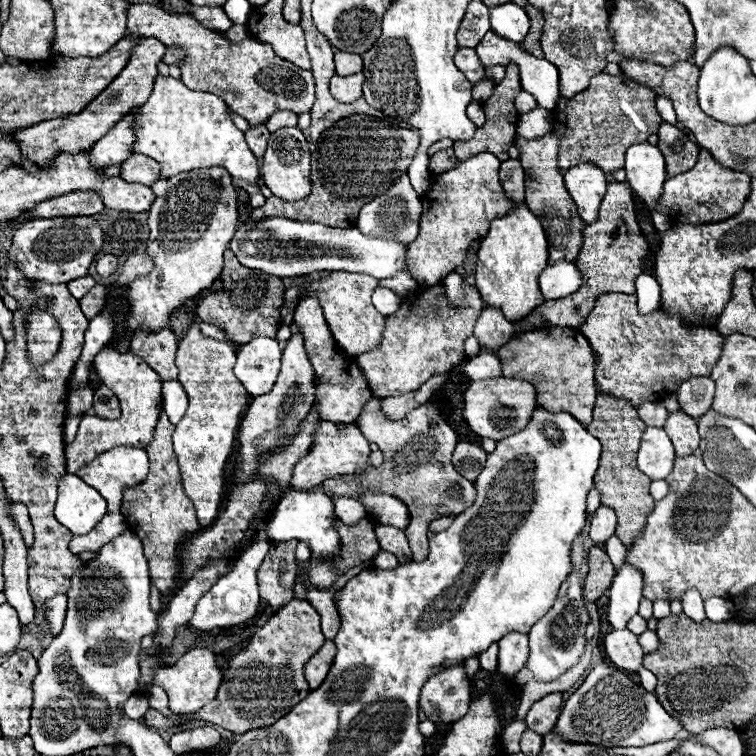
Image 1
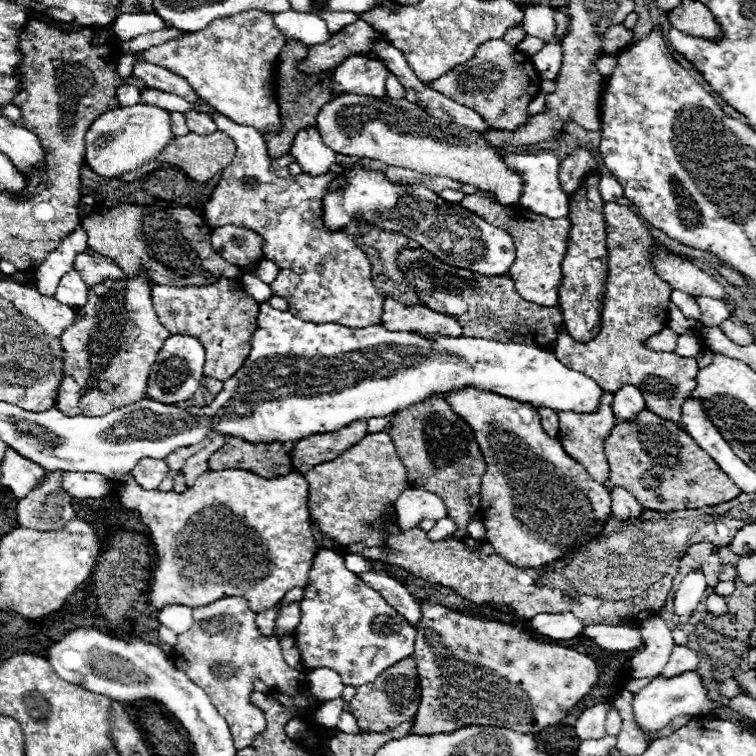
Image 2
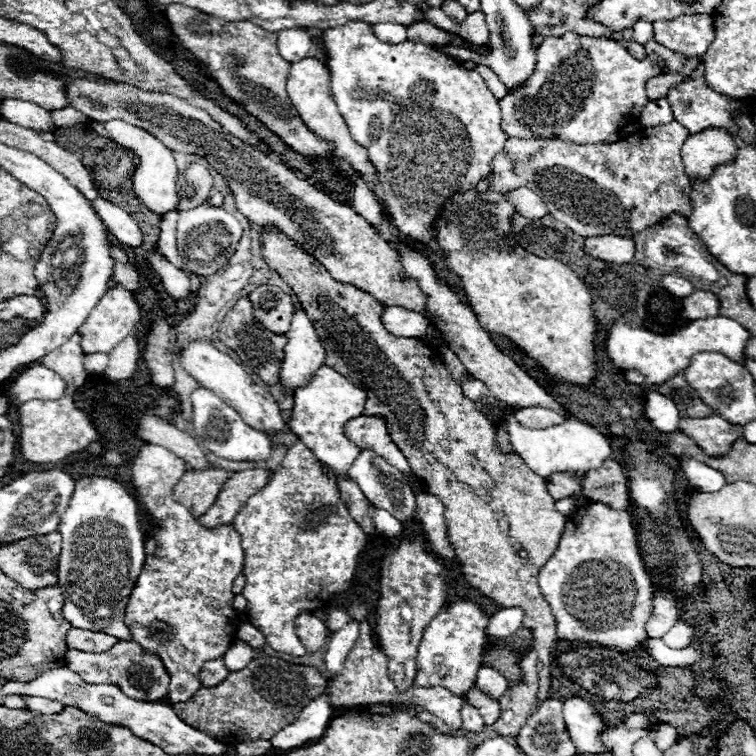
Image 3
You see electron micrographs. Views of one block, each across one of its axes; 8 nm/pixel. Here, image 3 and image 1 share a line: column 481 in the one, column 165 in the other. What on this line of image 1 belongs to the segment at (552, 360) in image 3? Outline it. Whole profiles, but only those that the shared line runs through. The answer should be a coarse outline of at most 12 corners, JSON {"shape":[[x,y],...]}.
{"shape":[[198,168],[148,210],[152,276],[128,330],[156,330],[210,288],[238,228],[232,178]]}

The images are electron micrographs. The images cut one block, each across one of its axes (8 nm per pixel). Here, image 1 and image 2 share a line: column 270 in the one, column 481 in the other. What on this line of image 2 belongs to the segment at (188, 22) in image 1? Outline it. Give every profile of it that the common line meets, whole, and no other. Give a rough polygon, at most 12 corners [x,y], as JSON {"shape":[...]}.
{"shape":[[490,40],[428,86],[514,132],[542,78]]}

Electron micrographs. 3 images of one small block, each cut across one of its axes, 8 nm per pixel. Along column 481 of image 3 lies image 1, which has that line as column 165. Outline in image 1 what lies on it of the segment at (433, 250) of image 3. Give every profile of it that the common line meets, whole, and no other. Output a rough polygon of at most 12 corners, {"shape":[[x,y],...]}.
{"shape":[[156,76],[132,152],[160,178],[226,168],[260,180],[224,100]]}

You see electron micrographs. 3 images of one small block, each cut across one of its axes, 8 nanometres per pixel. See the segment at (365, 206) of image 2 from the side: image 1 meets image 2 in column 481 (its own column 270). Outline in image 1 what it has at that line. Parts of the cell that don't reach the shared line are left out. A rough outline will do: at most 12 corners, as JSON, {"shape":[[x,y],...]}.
{"shape":[[290,218],[244,222],[230,248],[280,278],[406,270],[408,248]]}

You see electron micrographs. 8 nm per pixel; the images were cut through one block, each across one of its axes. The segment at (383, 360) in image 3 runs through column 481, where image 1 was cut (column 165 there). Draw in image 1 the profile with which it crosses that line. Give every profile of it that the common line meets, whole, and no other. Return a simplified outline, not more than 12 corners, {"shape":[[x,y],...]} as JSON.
{"shape":[[164,410],[146,446],[150,474],[120,512],[152,582],[176,588],[180,540],[200,528],[184,494]]}

